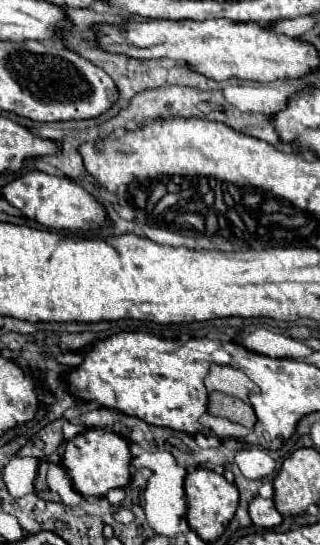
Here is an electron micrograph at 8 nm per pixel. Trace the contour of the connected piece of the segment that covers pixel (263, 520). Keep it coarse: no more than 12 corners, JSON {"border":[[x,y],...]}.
{"border":[[255,496],[249,516],[255,526],[277,526],[283,520],[273,500]]}

